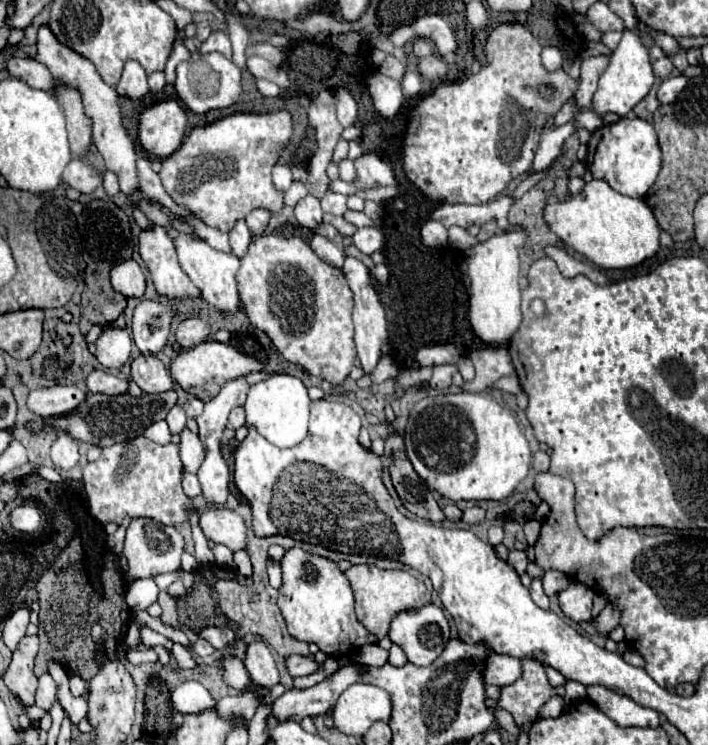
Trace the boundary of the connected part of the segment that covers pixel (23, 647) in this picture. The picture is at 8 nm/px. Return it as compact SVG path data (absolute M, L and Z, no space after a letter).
M25 636L17 650L13 652L13 660L3 676L7 688L19 696L25 704L33 704L35 702L35 688L37 688L37 676L33 674L33 660L39 648L39 638L33 636Z

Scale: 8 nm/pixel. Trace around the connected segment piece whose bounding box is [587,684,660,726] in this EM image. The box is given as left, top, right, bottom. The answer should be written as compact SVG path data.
M587 686L587 696L619 726L660 726L660 717L656 710L639 706L631 698L607 690L605 686Z

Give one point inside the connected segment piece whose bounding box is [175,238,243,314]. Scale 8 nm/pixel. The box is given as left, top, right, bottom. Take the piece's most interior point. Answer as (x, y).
(214, 272)

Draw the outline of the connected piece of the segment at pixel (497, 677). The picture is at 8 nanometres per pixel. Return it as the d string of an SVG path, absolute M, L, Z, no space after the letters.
M489 654L485 662L485 684L495 684L495 686L507 686L515 682L521 674L521 660L513 656L501 656L501 654Z

